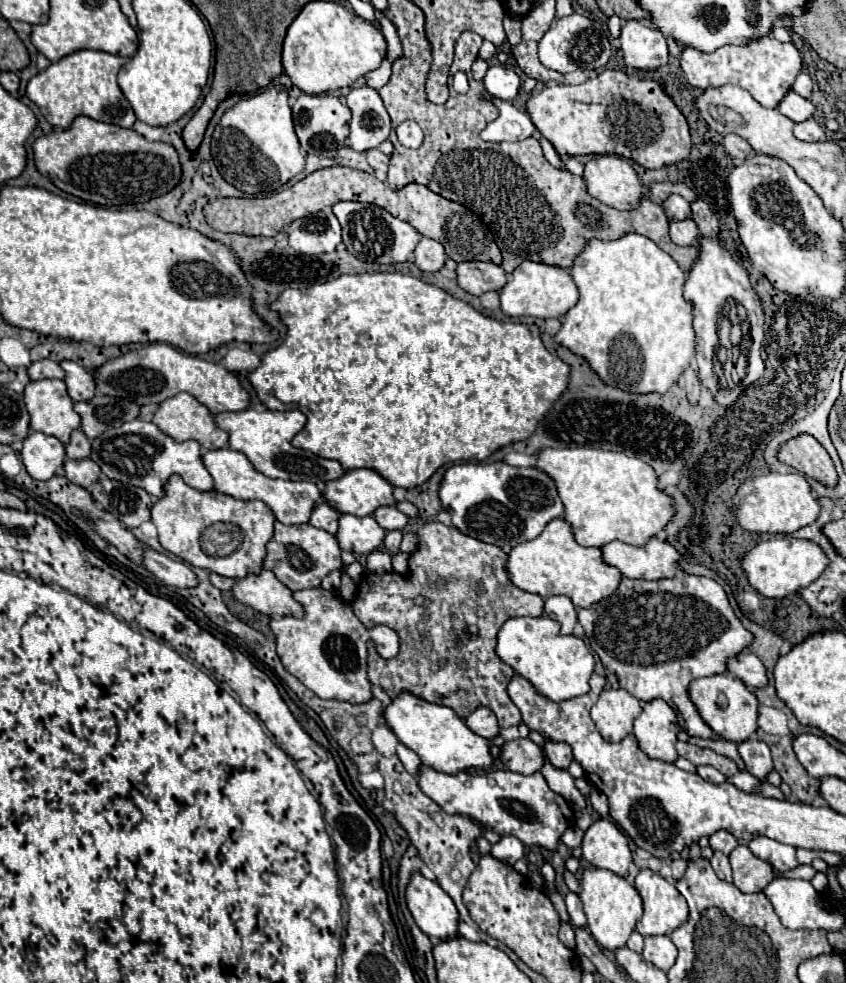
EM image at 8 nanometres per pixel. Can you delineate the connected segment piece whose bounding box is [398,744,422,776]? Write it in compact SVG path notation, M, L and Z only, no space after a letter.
M398 744L398 758L400 758L400 762L404 764L404 768L406 768L412 776L418 774L422 762L420 762L420 758L416 756L416 752L412 752L410 748L404 748L404 744Z

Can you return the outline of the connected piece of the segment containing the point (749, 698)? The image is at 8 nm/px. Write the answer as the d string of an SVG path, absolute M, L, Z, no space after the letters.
M730 672L692 680L688 684L688 696L690 696L696 712L700 714L700 718L714 730L714 734L718 734L720 738L724 738L728 742L740 744L740 742L748 740L750 736L754 736L754 732L758 730L758 724L756 724L756 718L758 718L758 700Z

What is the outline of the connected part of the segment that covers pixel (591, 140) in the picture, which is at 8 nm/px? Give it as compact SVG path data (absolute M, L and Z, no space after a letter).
M604 70L584 84L552 84L532 94L528 114L538 132L552 142L556 152L570 156L616 154L654 170L676 164L690 154L688 122L656 80Z

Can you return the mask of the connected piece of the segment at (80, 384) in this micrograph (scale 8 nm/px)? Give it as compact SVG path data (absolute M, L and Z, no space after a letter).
M64 360L60 362L60 368L64 370L64 382L68 388L68 396L72 398L72 402L80 402L80 400L90 400L94 396L94 386L96 382L92 380L92 374L78 366L76 362Z

